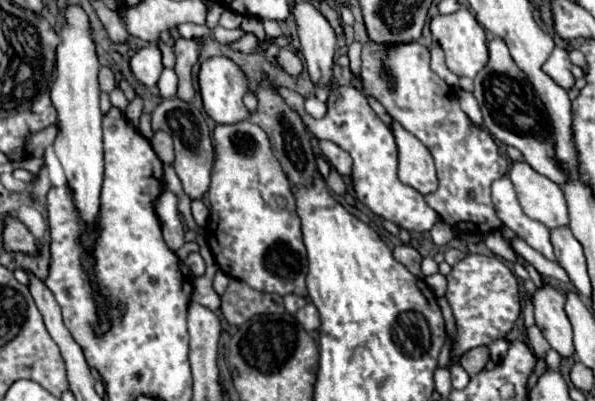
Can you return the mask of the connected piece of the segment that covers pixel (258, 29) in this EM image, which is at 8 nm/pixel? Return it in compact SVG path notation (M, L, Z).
M245 16L245 18L243 18L243 24L241 24L241 30L243 30L245 34L247 34L247 32L255 34L259 42L263 42L263 40L267 38L267 36L265 36L265 30L263 30L263 22L261 22L259 18L255 18L255 16Z

